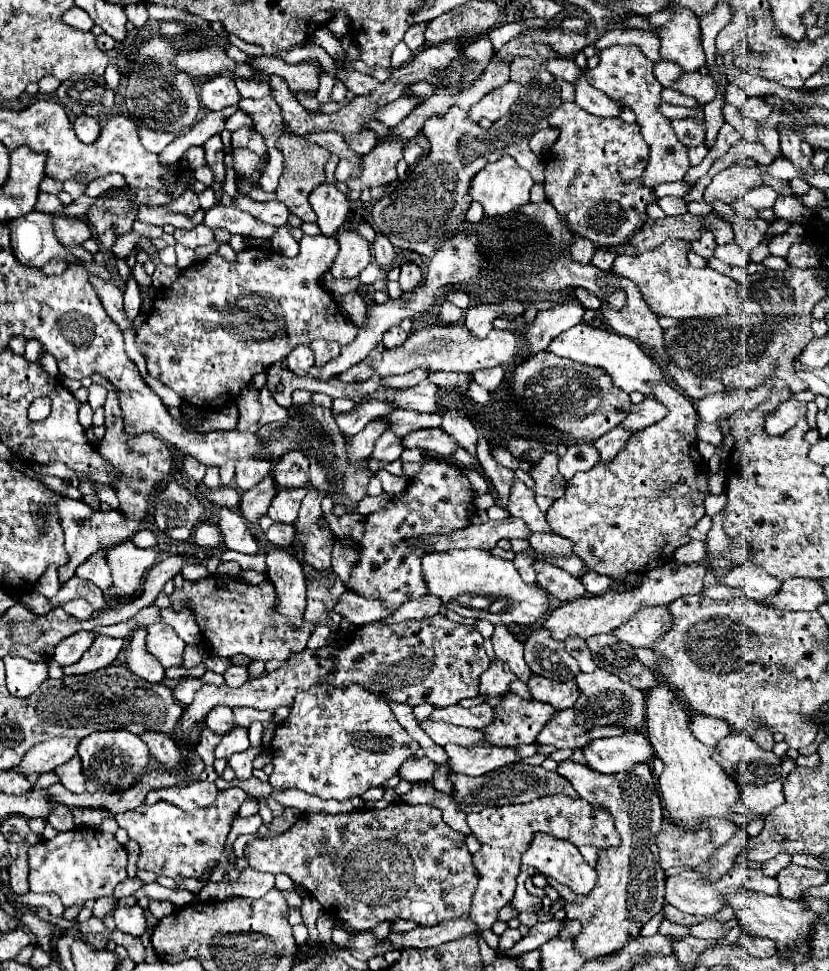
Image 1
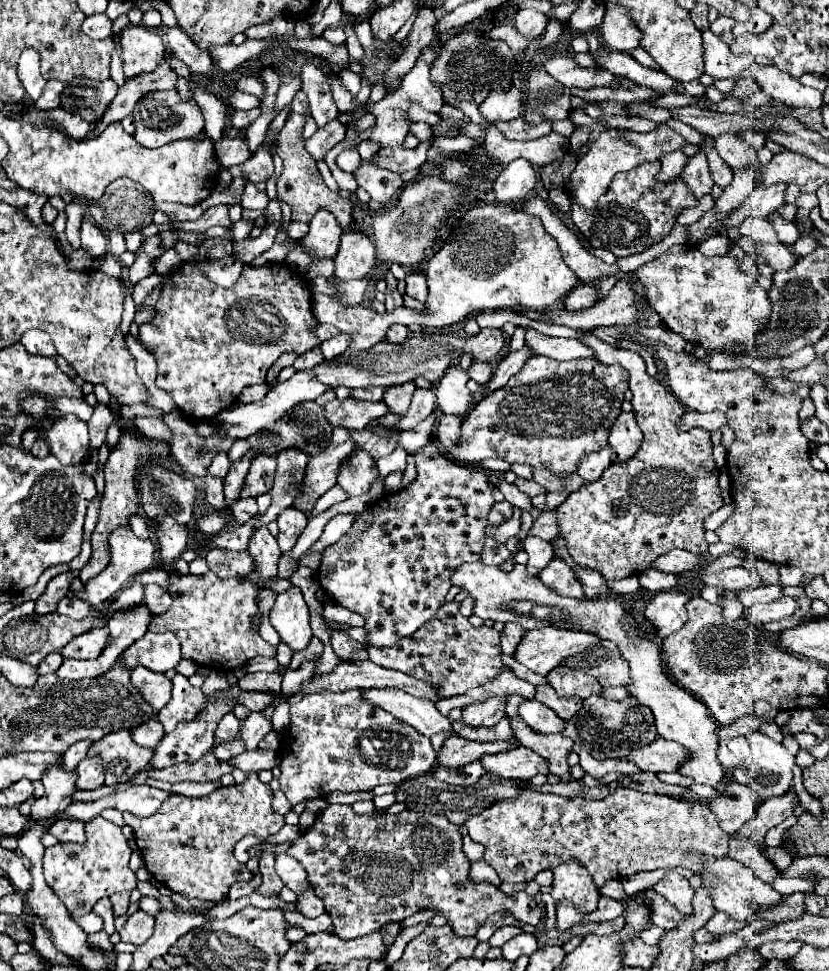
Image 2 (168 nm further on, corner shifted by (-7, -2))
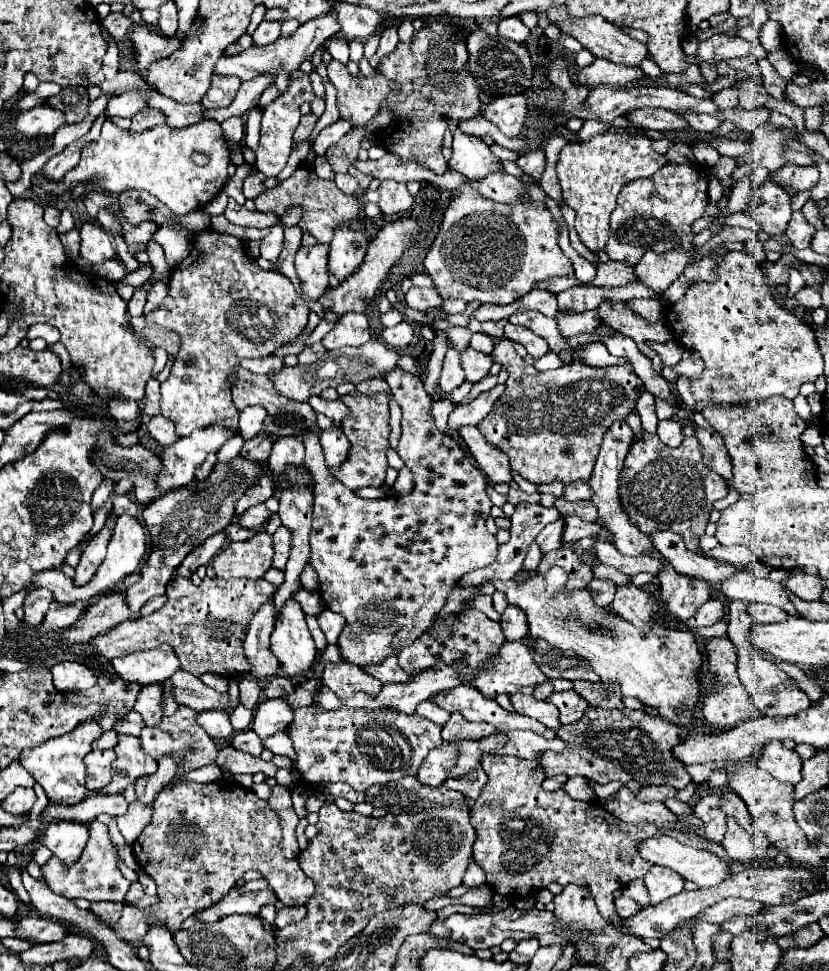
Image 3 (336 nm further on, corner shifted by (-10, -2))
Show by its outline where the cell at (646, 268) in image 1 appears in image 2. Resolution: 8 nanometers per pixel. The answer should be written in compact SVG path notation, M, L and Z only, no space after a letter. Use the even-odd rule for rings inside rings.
M689 243L673 245L663 255L643 263L635 273L641 279L641 283L647 287L649 303L661 315L663 323L683 339L697 341L713 351L731 351L735 349L737 343L743 343L745 347L753 347L757 333L763 329L771 313L767 291L761 289L755 279L739 271L739 263L733 257L723 255L715 259L705 259L697 249L697 245L689 245Z

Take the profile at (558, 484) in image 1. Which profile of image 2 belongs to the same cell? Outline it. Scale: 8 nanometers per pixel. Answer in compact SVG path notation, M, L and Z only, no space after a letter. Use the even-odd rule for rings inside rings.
M517 479L515 481L515 485L523 491L523 493L527 493L529 497L535 497L535 495L541 495L541 493L547 493L547 489L545 487L541 487L539 483L535 483L535 481L525 481L525 479Z

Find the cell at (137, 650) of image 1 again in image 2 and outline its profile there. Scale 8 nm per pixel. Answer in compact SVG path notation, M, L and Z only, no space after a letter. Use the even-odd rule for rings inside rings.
M137 665L131 671L131 681L155 711L161 711L167 705L171 697L171 681L163 673L151 673L151 669Z

